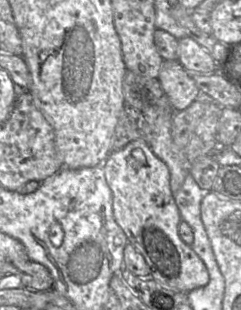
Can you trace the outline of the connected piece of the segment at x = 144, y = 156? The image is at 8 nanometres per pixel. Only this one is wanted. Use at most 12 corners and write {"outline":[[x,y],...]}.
{"outline":[[144,138],[102,164],[117,224],[151,277],[209,282],[179,235],[167,165]]}

